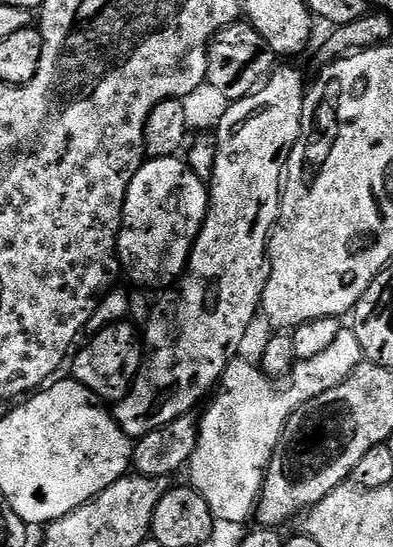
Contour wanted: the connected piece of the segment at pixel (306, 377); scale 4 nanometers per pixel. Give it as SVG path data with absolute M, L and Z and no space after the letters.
M346 327L338 331L338 339L334 339L330 348L322 351L317 358L296 361L283 383L277 383L268 377L259 364L251 365L243 359L228 362L215 394L216 399L205 411L204 418L199 418L198 443L194 447L191 461L186 466L186 473L192 476L191 488L195 489L198 495L202 495L202 499L206 499L206 507L210 507L215 520L245 524L248 521L247 517L251 518L255 514L256 503L260 500L260 492L264 486L264 473L278 447L290 415L301 409L310 399L318 399L318 395L326 395L326 391L338 387L338 383L345 381L363 360L364 352L358 338L355 337L352 328Z

